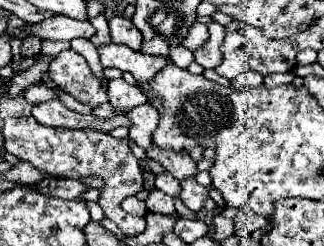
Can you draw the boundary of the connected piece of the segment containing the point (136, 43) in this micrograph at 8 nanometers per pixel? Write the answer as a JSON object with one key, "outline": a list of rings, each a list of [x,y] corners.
{"outline":[[[114,16],[110,18],[110,38],[118,44],[126,44],[132,50],[140,50],[142,46],[142,34],[126,16]]]}

